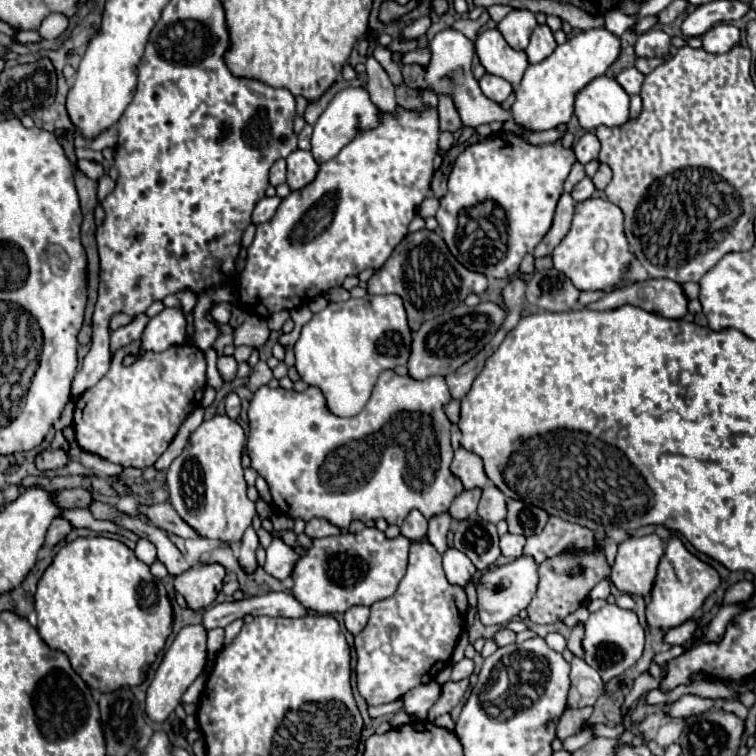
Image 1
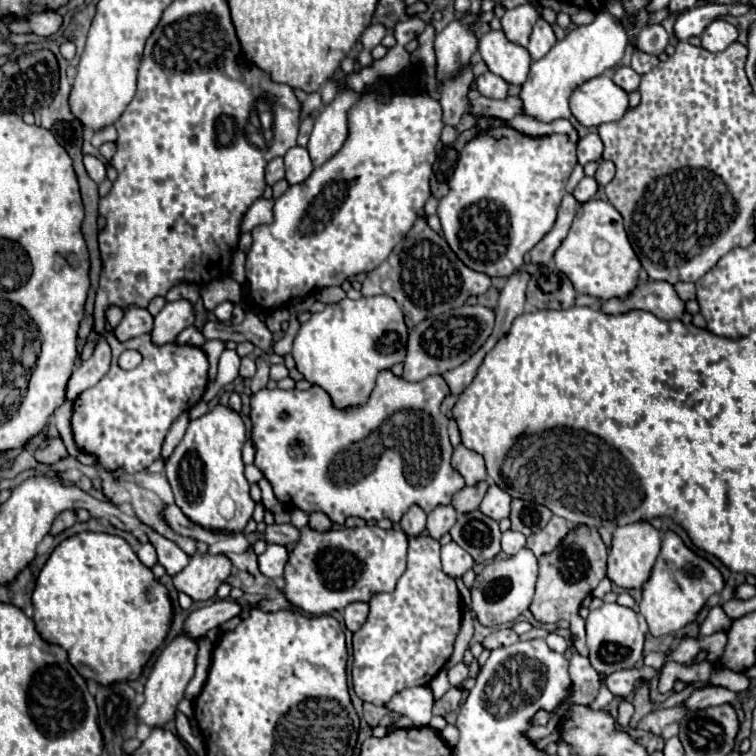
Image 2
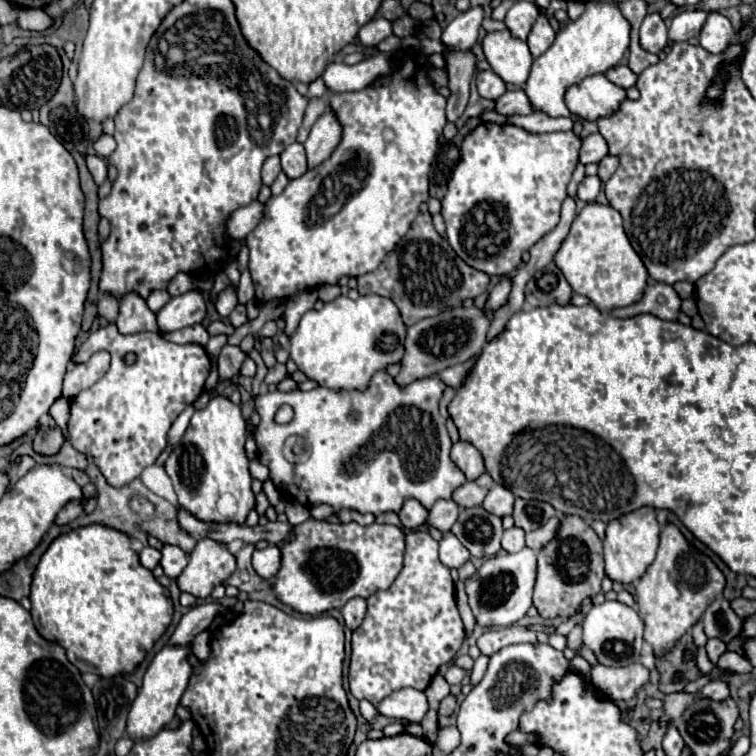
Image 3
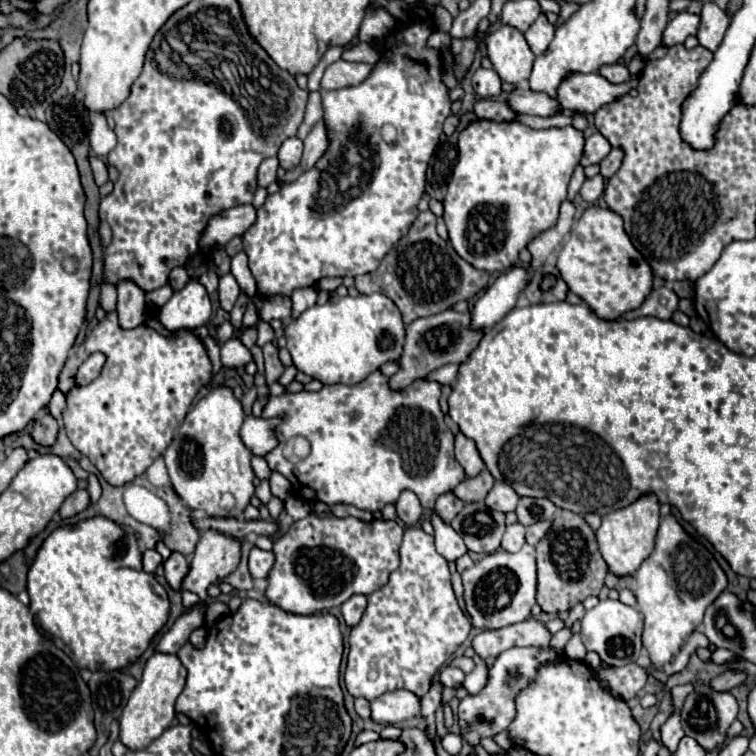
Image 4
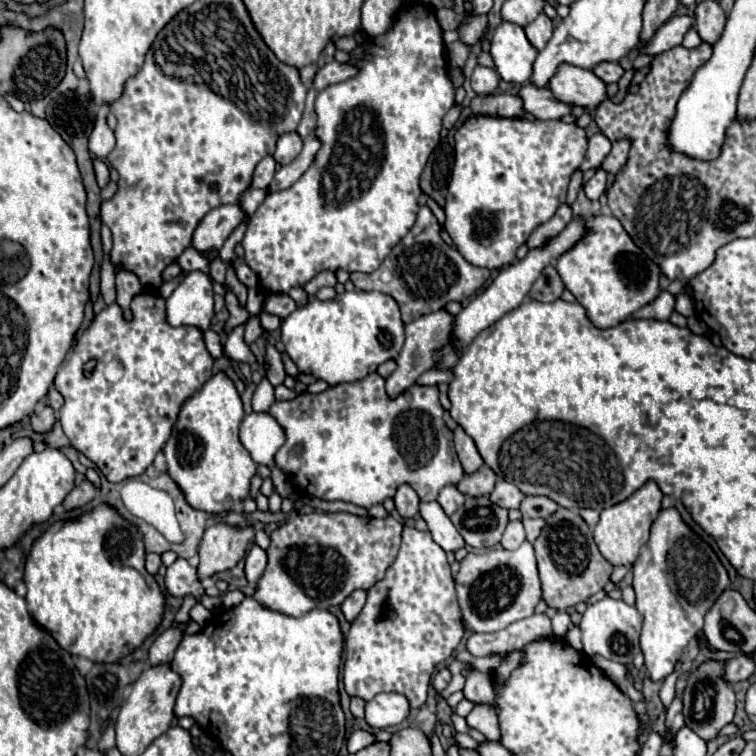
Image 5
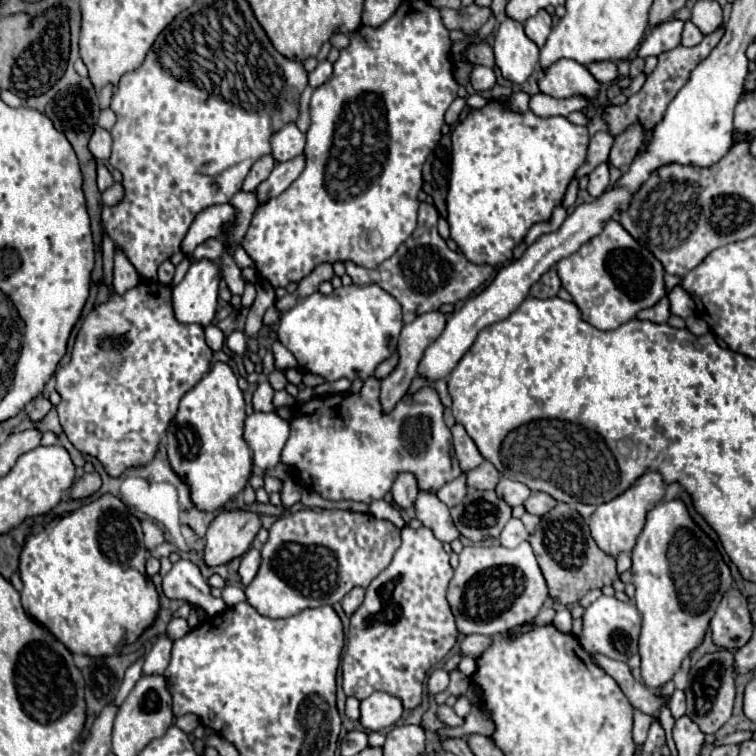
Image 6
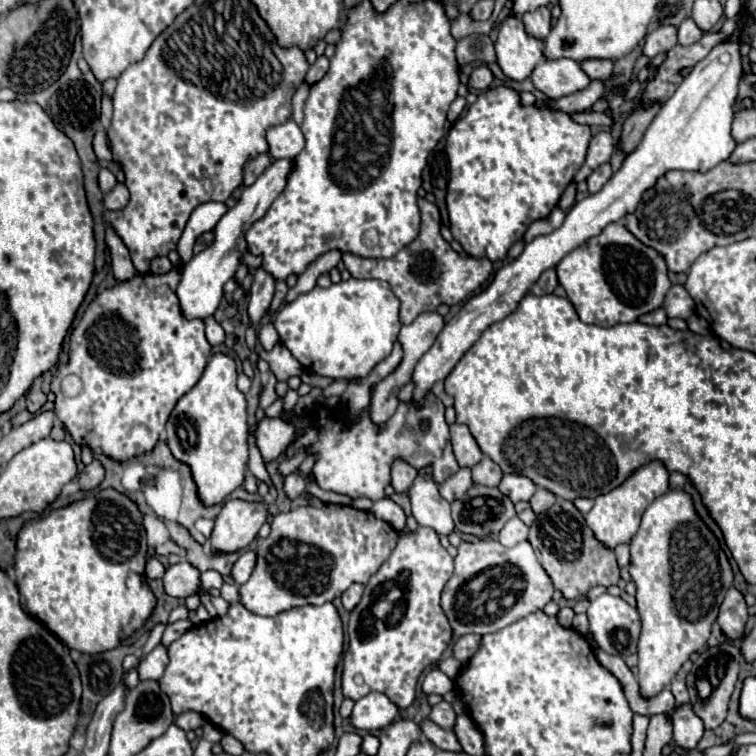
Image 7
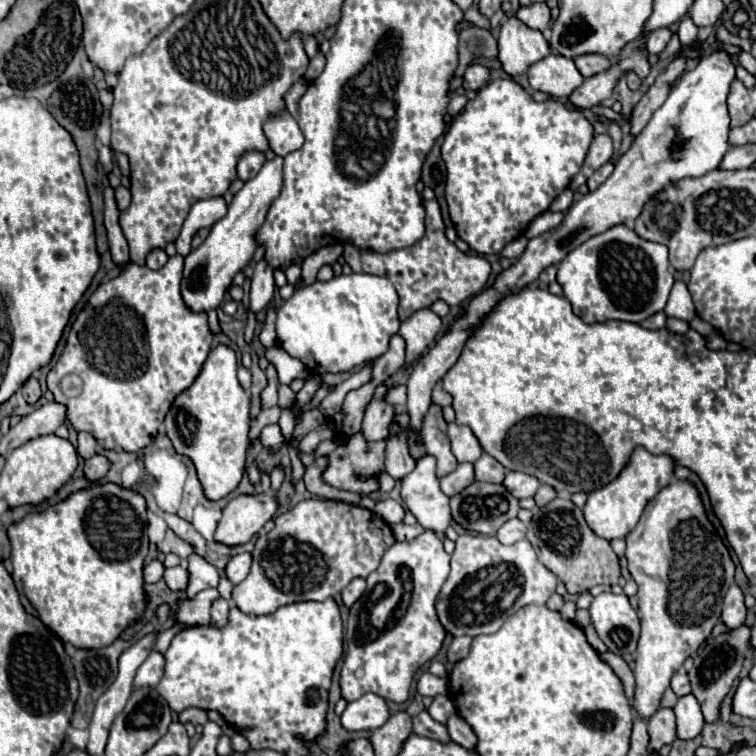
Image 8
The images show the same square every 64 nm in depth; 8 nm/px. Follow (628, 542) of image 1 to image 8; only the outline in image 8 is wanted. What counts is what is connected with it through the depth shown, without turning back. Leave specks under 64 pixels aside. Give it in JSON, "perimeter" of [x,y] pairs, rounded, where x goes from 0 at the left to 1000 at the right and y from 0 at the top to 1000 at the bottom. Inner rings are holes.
{"perimeter":[[[849,590],[839,593],[833,601],[828,616],[820,622],[820,627],[802,643],[778,651],[778,661],[772,667],[772,685],[778,696],[796,712],[812,714],[825,712],[847,685],[847,677],[852,675],[852,667],[873,651],[873,646],[884,643],[892,635],[892,606],[889,603],[865,603],[854,598]]]}

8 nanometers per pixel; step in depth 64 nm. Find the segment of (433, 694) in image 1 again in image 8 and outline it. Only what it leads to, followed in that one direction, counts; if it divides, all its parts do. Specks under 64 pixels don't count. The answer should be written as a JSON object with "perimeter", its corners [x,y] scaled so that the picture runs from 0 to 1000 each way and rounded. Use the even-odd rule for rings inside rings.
{"perimeter":[[[481,918],[468,929],[460,929],[458,939],[450,947],[452,963],[463,968],[489,968],[503,963],[508,952],[513,952],[516,939],[511,934],[511,926],[497,918]]]}

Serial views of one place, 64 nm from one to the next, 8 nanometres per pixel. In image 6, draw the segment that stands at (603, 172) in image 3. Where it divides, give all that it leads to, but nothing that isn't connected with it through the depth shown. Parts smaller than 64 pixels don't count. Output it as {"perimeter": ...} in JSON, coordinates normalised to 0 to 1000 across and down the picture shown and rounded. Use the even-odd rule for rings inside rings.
{"perimeter":[[[849,164],[831,167],[823,177],[815,180],[804,214],[815,222],[828,222],[831,212],[836,212],[836,206],[841,206],[849,185],[852,185],[852,167]]]}

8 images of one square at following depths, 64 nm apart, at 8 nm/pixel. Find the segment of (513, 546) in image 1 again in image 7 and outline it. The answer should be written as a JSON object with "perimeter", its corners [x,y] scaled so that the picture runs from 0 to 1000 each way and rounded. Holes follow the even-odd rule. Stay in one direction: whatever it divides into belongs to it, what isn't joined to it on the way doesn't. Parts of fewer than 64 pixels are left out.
{"perimeter":[[[685,683],[672,688],[667,693],[667,698],[661,701],[661,706],[659,706],[659,714],[667,722],[683,722],[685,717],[690,717],[696,712],[698,712],[698,696]]]}

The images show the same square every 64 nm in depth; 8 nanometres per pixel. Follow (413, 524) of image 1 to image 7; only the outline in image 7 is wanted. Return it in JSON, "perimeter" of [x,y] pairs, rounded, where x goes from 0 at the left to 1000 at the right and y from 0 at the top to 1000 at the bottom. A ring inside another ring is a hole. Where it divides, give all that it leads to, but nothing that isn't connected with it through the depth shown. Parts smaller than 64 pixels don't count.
{"perimeter":[[[534,608],[519,611],[519,643],[524,651],[540,651],[540,640],[545,640],[545,630],[550,630],[550,619]]]}

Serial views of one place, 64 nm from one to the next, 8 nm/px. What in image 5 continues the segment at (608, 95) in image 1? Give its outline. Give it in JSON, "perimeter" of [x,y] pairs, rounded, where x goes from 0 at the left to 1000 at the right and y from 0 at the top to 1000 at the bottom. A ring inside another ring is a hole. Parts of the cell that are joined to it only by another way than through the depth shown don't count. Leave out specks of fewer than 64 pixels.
{"perimeter":[[[741,85],[725,108],[725,119],[741,135],[786,146],[802,132],[802,111],[783,95],[757,85]]]}

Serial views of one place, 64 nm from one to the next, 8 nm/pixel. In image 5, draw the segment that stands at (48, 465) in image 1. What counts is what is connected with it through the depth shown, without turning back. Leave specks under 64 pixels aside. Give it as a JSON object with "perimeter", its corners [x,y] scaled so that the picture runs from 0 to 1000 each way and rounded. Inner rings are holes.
{"perimeter":[[[61,534],[58,540],[50,540],[50,542],[45,542],[45,545],[40,548],[40,558],[42,558],[42,566],[45,566],[48,571],[61,571],[61,569],[66,569],[69,561],[71,561],[71,556],[74,556],[74,545],[69,542],[66,534]]]}

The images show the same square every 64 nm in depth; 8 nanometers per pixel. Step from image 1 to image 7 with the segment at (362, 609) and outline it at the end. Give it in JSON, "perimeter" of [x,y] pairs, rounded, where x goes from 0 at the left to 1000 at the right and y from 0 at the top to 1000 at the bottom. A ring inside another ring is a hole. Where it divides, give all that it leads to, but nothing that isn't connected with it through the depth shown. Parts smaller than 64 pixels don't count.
{"perimeter":[[[466,772],[455,786],[452,786],[452,799],[455,804],[463,810],[474,796],[476,796],[476,788],[481,786],[481,772]]]}

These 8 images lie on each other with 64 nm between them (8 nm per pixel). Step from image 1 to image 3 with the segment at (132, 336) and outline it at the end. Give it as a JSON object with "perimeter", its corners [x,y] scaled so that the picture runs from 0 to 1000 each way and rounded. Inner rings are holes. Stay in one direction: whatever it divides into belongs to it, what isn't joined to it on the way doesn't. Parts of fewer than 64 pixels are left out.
{"perimeter":[[[169,386],[159,394],[159,415],[153,421],[153,431],[161,442],[180,442],[190,437],[212,439],[206,429],[206,415],[180,386]]]}

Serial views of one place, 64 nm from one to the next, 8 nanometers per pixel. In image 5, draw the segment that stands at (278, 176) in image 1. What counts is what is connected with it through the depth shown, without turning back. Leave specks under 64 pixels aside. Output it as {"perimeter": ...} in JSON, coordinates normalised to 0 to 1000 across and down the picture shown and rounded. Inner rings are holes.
{"perimeter":[[[352,206],[341,214],[336,230],[333,230],[333,243],[331,249],[352,249],[360,241],[360,233],[365,228],[365,214],[360,206]]]}

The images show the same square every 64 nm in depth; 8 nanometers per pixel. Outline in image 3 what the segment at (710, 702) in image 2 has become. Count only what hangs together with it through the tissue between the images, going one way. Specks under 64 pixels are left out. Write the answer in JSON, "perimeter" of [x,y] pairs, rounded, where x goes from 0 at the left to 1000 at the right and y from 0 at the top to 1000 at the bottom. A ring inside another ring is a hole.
{"perimeter":[[[942,899],[931,907],[929,913],[929,921],[942,921],[944,926],[960,926],[966,921],[966,913],[963,913],[963,902],[960,899]]]}

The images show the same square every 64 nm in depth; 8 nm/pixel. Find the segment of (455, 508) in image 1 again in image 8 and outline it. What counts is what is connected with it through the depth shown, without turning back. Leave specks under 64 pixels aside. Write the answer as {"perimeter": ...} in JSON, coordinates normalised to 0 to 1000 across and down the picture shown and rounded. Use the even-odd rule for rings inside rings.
{"perimeter":[[[638,601],[627,611],[627,622],[630,622],[630,635],[635,635],[635,638],[661,640],[667,635],[667,630],[669,630],[669,619],[646,601]]]}

